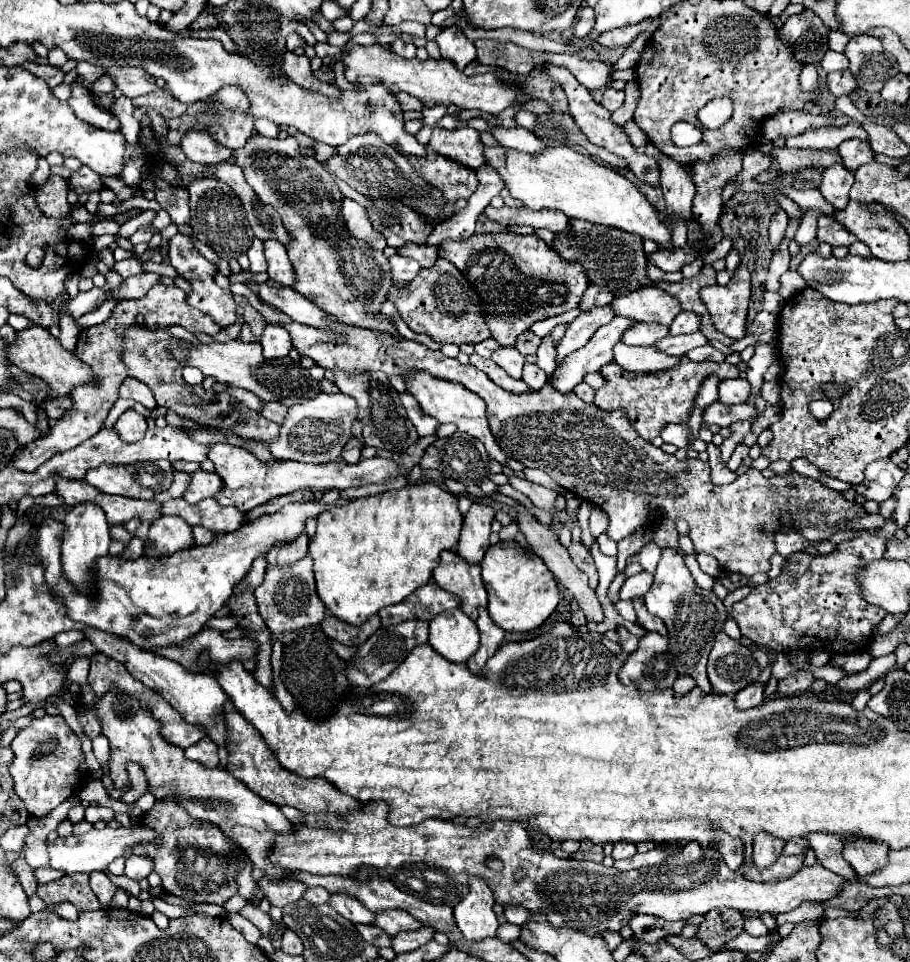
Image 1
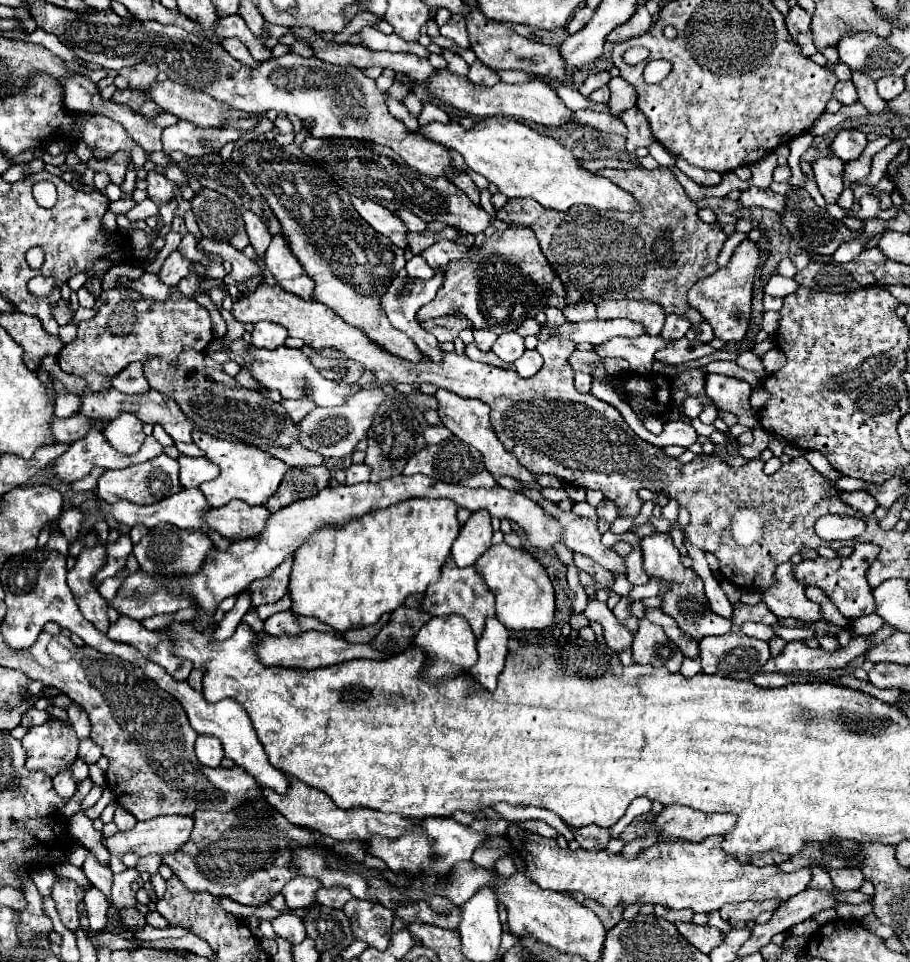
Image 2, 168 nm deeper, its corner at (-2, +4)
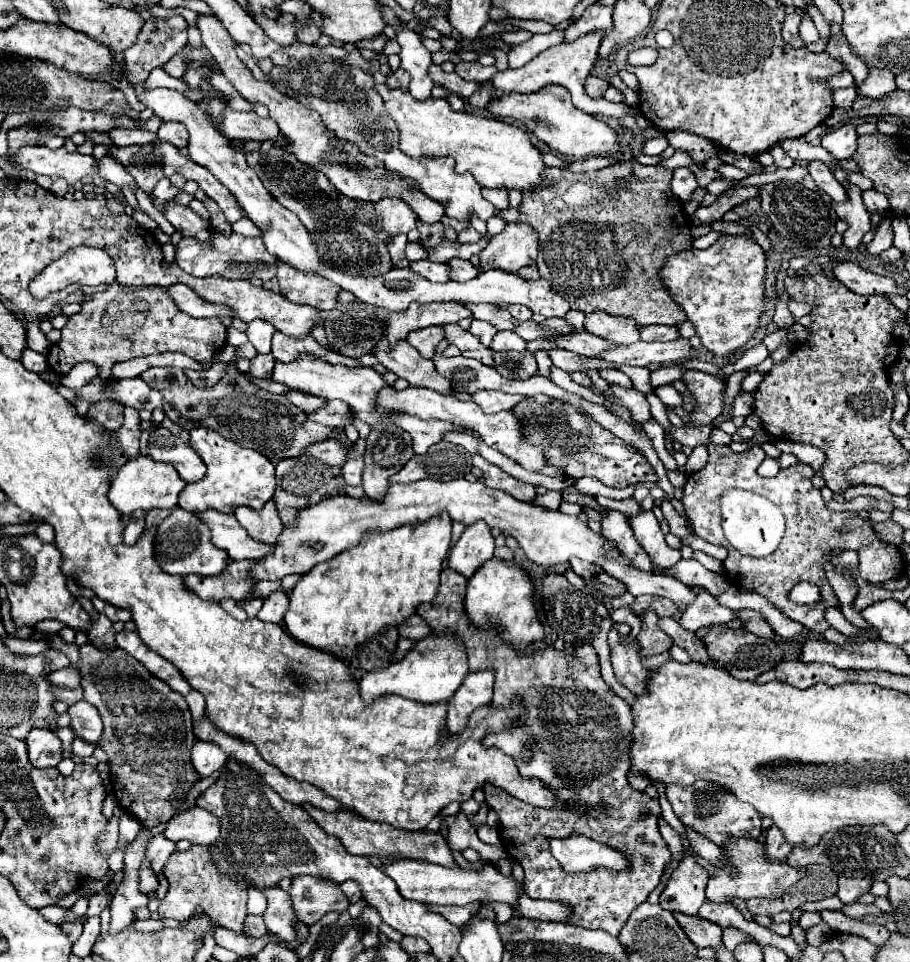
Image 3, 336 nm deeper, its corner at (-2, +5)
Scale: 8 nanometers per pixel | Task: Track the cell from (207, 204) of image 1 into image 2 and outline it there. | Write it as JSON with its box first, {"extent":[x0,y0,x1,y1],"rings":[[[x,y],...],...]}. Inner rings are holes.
{"extent":[191,189,249,251],"rings":[[[213,189],[197,191],[191,201],[191,209],[201,233],[209,235],[209,239],[225,239],[239,251],[249,245],[249,237],[245,235],[245,221],[241,219],[239,209],[221,193]]]}

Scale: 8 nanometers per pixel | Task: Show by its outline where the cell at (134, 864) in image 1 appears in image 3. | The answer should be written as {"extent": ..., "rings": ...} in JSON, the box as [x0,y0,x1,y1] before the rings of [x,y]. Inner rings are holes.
{"extent":[147,834,175,874],"rings":[[[157,834],[151,838],[147,846],[147,860],[151,862],[151,868],[159,874],[173,852],[175,852],[175,842],[169,842],[163,834]]]}

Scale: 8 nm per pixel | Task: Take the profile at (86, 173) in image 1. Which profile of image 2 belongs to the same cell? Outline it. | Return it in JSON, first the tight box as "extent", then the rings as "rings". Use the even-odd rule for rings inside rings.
{"extent":[87,153,131,185],"rings":[[[115,153],[109,161],[87,161],[87,167],[93,169],[95,173],[99,171],[105,171],[111,179],[111,183],[115,185],[123,185],[125,181],[125,171],[127,171],[127,165],[131,163],[131,157],[129,155],[123,155],[123,153]]]}

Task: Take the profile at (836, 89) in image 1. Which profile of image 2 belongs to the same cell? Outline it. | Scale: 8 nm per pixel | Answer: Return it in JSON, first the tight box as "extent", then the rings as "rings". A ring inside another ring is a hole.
{"extent":[833,79,857,105],"rings":[[[851,79],[849,81],[837,81],[833,95],[843,105],[853,105],[857,101],[857,89],[853,87],[853,81]]]}

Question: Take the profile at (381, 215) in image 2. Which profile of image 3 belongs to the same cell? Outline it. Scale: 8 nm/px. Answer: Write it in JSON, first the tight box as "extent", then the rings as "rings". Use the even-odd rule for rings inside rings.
{"extent":[373,198,419,236],"rings":[[[383,198],[383,200],[373,204],[373,210],[377,216],[381,216],[379,226],[385,232],[389,232],[391,236],[407,234],[409,230],[415,228],[415,224],[419,220],[413,214],[413,210],[399,198]]]}

